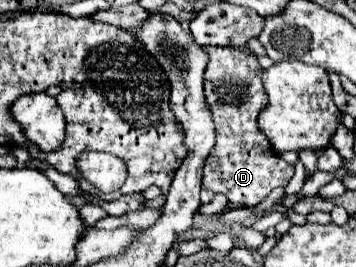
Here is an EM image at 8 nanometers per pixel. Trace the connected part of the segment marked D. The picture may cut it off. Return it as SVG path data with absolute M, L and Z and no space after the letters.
M203 47L209 55L203 89L205 103L213 115L217 143L203 167L203 187L213 193L227 195L235 207L255 207L275 187L285 187L293 175L293 167L273 155L269 139L259 131L257 117L267 107L267 93L257 77L263 67L257 57L245 49Z

